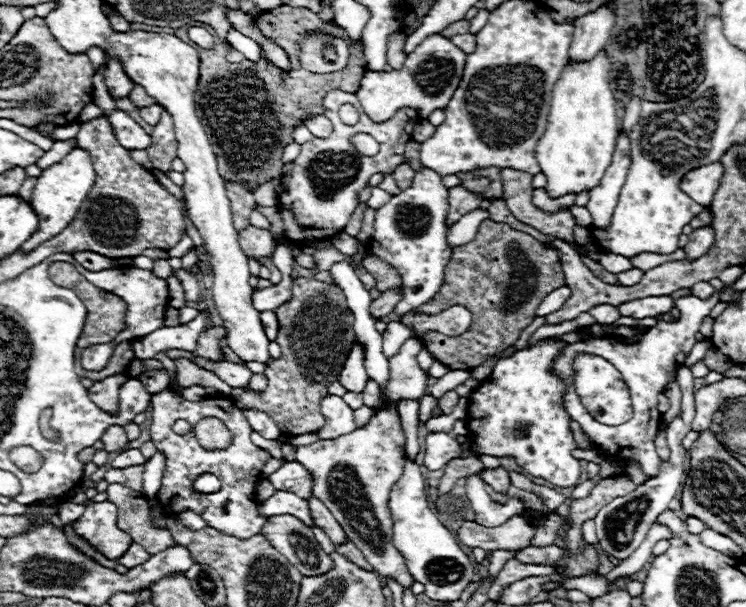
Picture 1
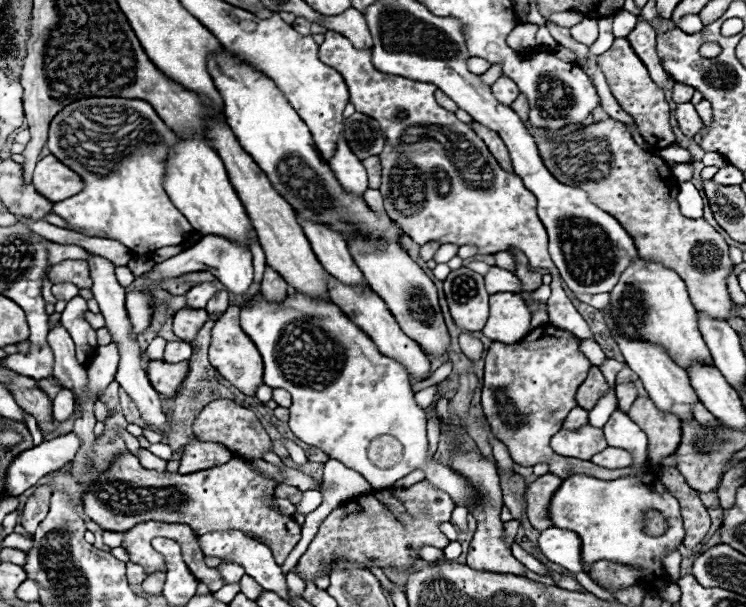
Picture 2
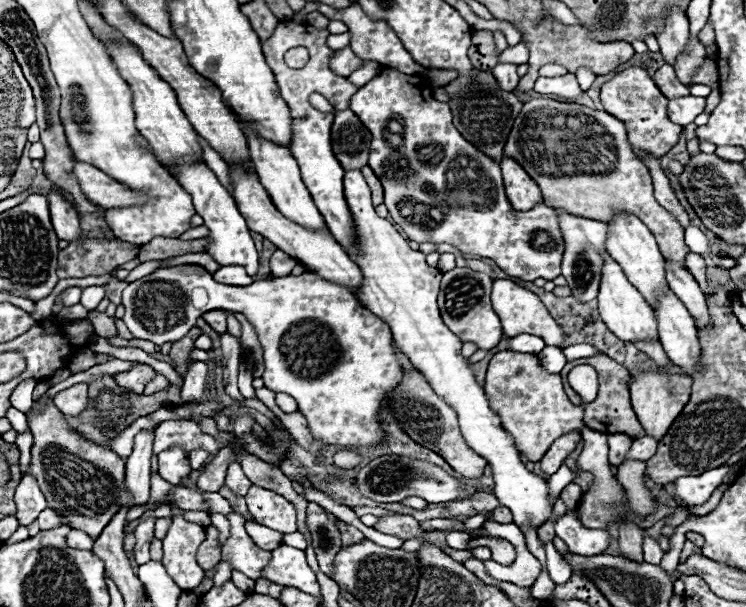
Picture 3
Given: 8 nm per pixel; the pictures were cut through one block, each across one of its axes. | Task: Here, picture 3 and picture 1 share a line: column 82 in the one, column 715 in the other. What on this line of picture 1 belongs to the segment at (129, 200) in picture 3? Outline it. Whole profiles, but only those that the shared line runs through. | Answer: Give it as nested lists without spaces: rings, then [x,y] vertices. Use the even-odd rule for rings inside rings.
[[[708,164],[702,168],[696,168],[688,172],[680,184],[680,188],[698,204],[710,206],[712,198],[720,186],[720,180],[724,176],[724,166],[718,164]]]

